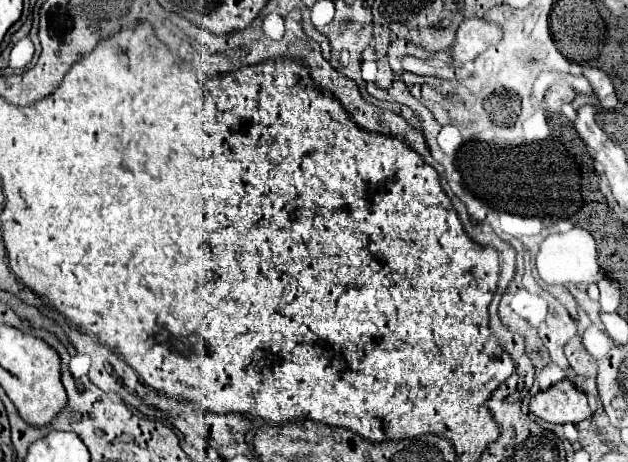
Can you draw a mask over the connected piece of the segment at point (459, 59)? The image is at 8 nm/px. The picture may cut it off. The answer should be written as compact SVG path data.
M471 17L465 19L457 29L457 39L453 49L455 67L463 67L467 61L473 61L487 47L497 45L503 39L503 27L499 23L491 23L487 19Z

